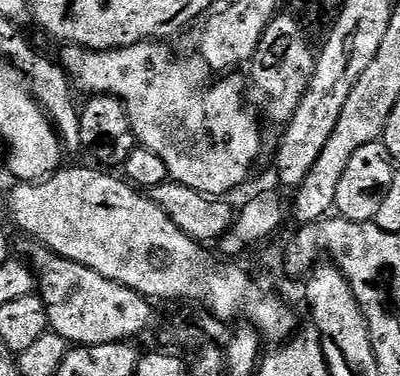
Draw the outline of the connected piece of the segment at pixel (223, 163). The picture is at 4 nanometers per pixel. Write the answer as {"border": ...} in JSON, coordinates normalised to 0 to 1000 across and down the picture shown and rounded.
{"border":[[[403,106],[328,117],[295,133],[220,133],[213,122],[173,117],[155,130],[163,136],[148,146],[148,162],[195,242],[215,239],[223,255],[273,250],[313,274],[348,386],[388,404],[388,415],[418,436],[430,481],[525,521],[573,521],[630,468],[653,420],[653,335],[613,285],[613,261],[603,253],[613,229],[598,210],[573,207],[583,202],[555,205],[563,210],[535,229],[490,229],[460,170],[413,122],[420,120]]]}

